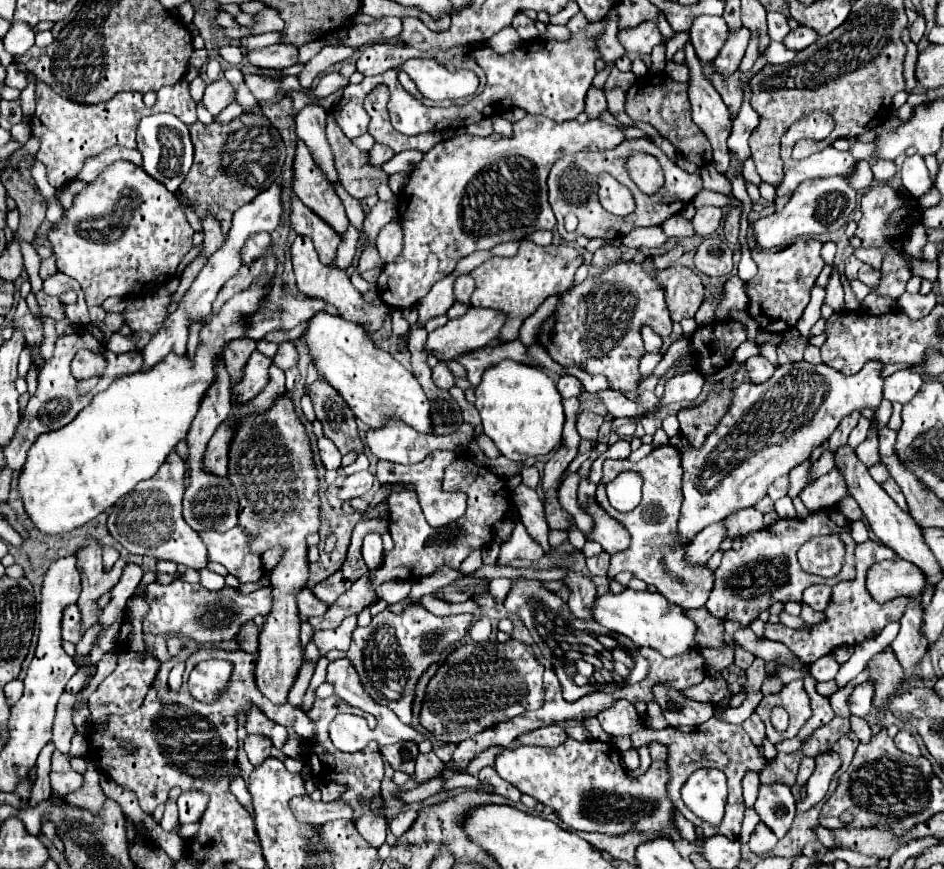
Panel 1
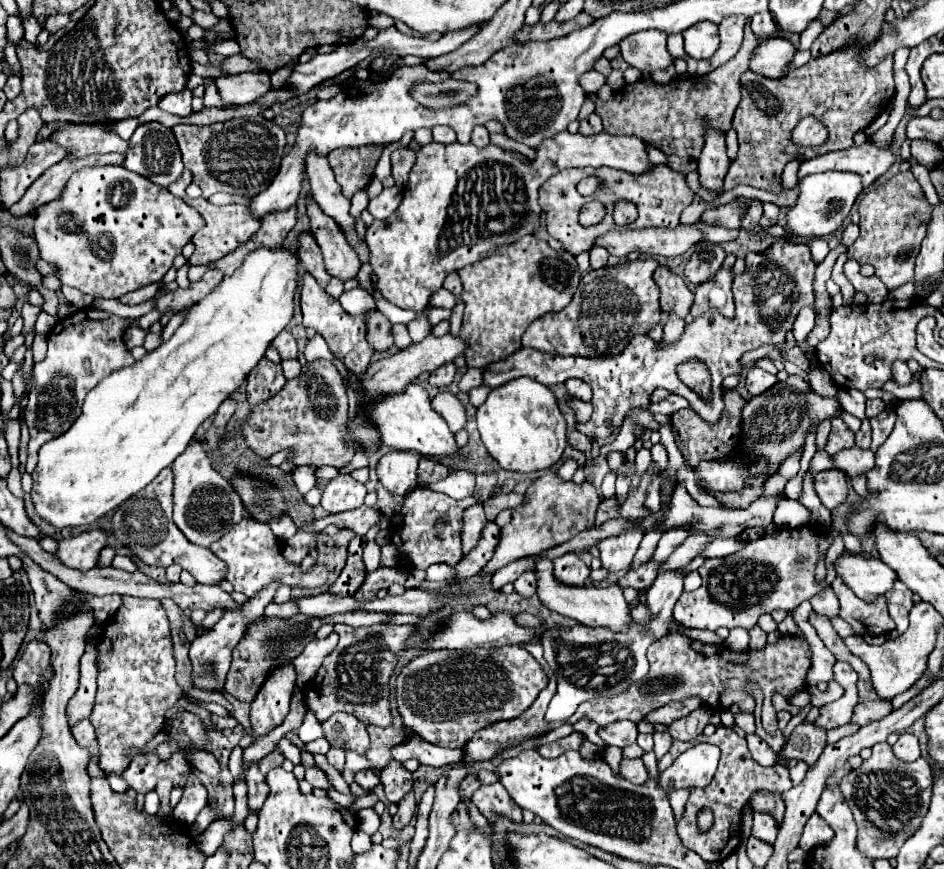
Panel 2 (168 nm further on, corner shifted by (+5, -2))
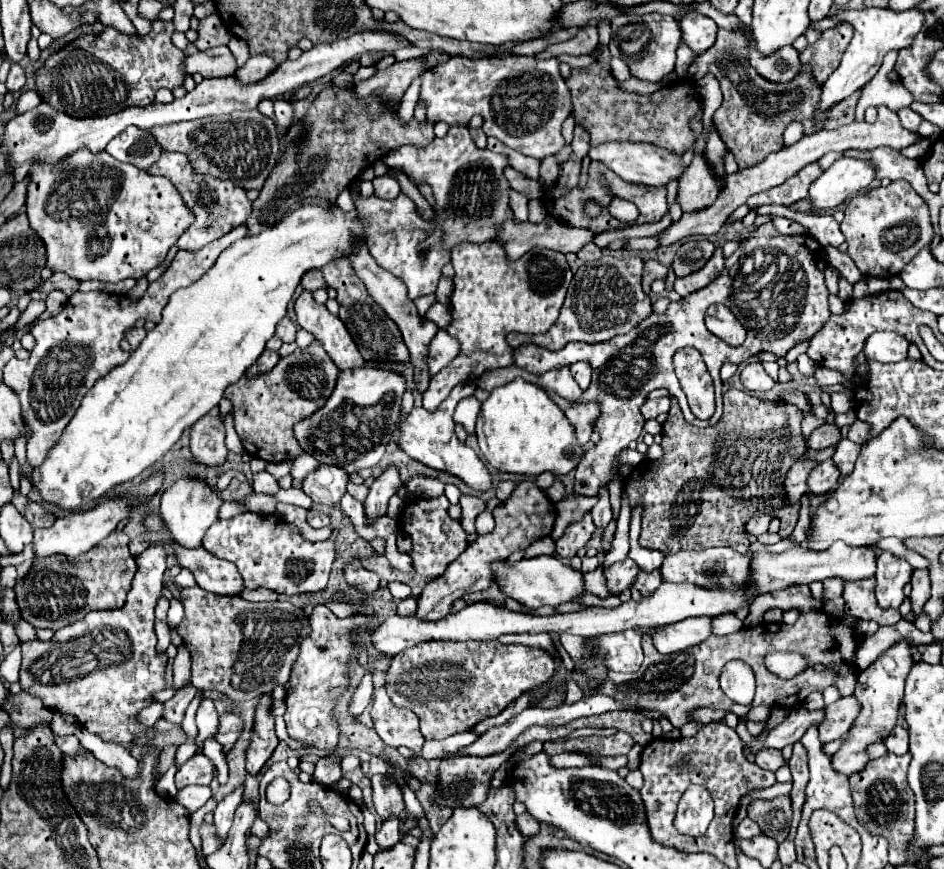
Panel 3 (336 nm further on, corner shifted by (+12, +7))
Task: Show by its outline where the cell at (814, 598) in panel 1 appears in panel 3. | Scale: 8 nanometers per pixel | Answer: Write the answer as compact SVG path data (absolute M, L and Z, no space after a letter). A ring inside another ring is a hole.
M832 577L832 579L826 579L824 581L824 599L836 599L842 595L842 587L844 587L844 579L838 579L838 577Z

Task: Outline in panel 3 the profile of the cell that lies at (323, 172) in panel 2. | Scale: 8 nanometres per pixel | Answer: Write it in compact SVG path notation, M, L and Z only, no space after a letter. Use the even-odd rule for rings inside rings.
M362 245L362 249L358 253L354 253L350 257L350 263L356 271L356 275L364 281L368 293L372 295L372 299L390 315L390 319L398 325L398 329L402 331L402 337L404 337L404 343L406 347L410 349L410 357L412 357L412 365L414 365L414 383L416 383L416 391L418 393L424 393L428 383L430 383L430 373L426 371L426 355L428 355L428 345L430 345L430 339L436 335L438 327L434 321L430 321L428 317L422 317L414 305L414 301L406 295L406 293L400 293L400 279L388 271L384 271L382 267L376 265L376 261L372 259L370 251L366 245Z

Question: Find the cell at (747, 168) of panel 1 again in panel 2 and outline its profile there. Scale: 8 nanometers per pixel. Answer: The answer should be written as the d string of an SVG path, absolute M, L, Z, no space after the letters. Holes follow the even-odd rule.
M753 199L751 206L745 216L742 219L741 227L751 234L757 234L762 231L759 221L763 214L763 203L758 199Z

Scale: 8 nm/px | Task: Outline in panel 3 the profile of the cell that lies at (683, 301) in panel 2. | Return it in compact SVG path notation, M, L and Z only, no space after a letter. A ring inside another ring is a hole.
M652 259L644 261L644 273L642 273L642 289L644 289L644 293L650 293L650 283L654 279L666 279L666 271L668 269L664 265L660 265L658 261L652 261Z

